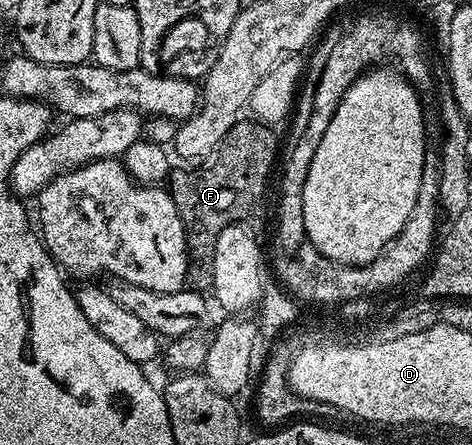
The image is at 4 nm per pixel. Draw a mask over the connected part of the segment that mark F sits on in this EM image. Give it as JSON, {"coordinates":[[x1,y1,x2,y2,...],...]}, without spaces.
{"coordinates":[[252,117,241,118,226,133,214,158,199,169,173,170,170,194,178,209,188,242,188,268,184,287,190,291,208,293,214,281,214,257,218,233,232,223,240,223,264,199,272,166,276,163,276,135,271,126]]}

